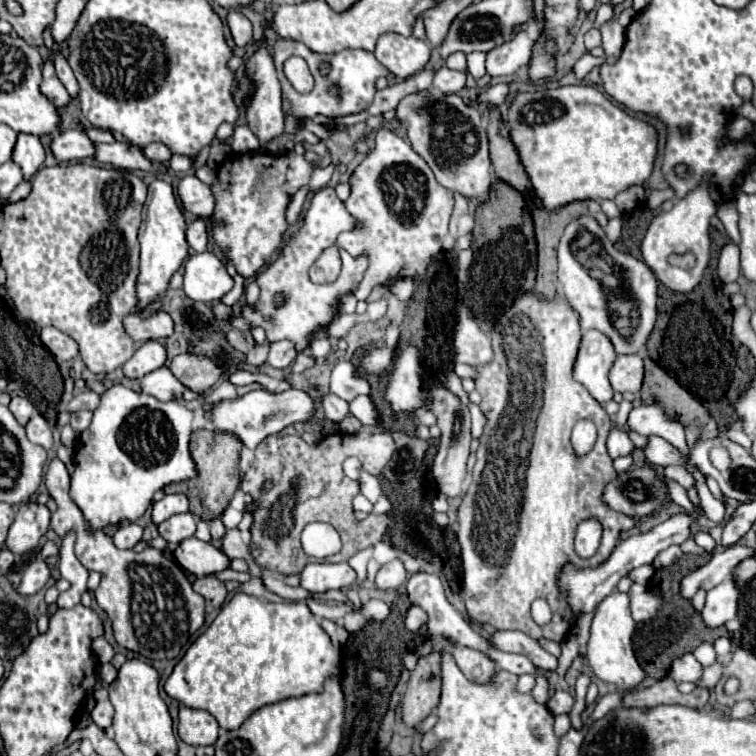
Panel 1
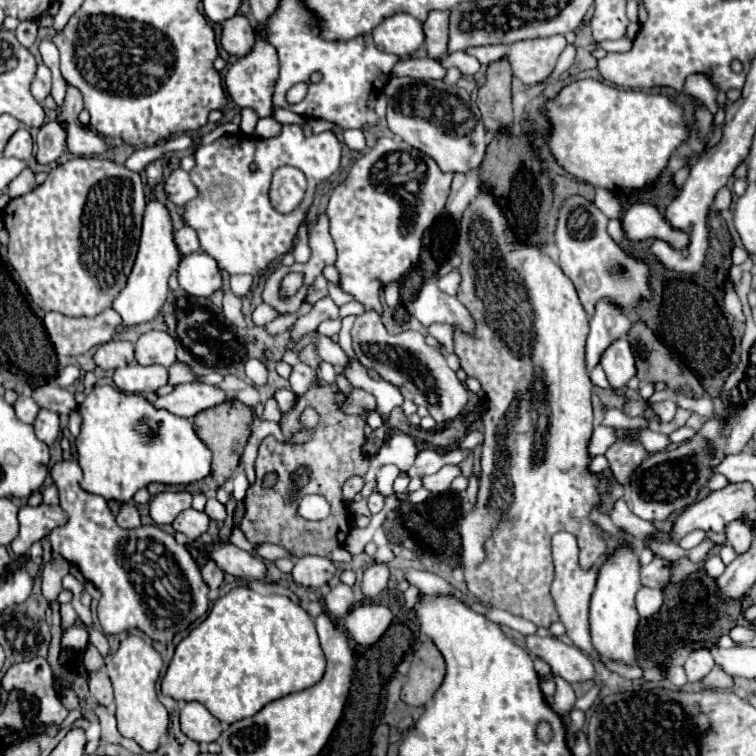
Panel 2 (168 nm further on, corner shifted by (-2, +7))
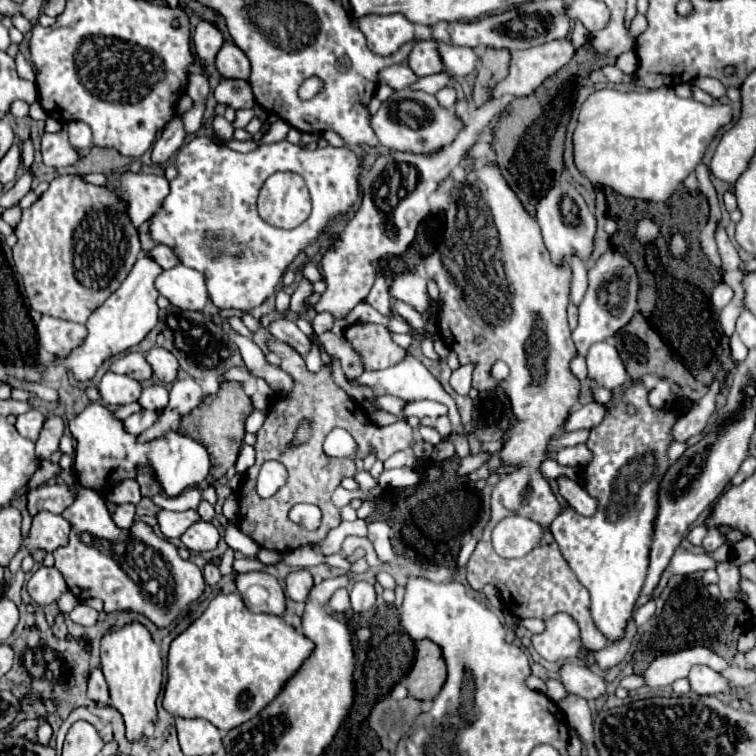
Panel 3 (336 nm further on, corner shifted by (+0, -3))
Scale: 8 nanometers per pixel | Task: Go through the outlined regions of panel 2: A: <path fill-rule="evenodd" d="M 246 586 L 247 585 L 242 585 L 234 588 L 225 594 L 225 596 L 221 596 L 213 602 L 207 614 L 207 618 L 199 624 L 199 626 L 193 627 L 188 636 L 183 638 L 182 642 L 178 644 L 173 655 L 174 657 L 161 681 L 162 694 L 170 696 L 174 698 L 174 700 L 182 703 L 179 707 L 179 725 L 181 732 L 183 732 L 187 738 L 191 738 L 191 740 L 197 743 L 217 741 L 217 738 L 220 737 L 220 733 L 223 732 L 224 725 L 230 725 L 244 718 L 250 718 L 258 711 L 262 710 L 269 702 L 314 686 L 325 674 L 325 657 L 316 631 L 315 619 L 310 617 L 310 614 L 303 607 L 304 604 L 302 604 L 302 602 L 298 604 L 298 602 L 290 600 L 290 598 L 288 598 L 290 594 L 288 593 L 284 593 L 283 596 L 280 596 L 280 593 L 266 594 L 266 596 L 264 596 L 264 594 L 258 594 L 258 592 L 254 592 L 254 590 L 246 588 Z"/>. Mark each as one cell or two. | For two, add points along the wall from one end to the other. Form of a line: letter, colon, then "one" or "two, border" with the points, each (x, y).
A: two, border (182, 703), (190, 700), (199, 701), (224, 724)

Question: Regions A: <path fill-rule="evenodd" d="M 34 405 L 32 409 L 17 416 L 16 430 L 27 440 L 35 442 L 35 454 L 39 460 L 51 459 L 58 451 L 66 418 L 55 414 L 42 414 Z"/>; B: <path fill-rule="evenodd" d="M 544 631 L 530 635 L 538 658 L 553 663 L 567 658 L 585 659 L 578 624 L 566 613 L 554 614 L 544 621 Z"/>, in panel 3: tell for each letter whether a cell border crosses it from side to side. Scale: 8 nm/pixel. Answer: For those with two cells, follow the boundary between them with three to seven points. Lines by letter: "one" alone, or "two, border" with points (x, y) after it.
A: two, border (48, 414), (41, 428), (36, 442)
B: one

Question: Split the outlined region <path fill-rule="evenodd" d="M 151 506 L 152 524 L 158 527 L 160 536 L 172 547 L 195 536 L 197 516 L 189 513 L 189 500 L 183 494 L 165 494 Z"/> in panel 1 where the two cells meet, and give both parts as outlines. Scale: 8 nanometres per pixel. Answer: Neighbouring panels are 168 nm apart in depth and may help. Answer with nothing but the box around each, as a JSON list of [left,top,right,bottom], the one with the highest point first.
[[151,494,189,525],[157,513,197,547]]

